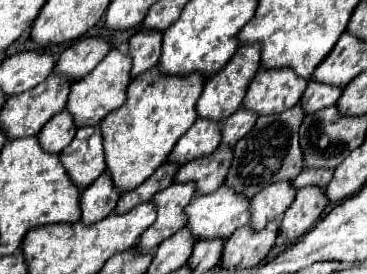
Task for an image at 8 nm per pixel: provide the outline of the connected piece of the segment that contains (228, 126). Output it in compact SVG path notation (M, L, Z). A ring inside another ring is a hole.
M239 108L239 112L231 114L223 124L221 124L221 144L233 146L239 138L243 138L255 124L257 116L255 112Z

